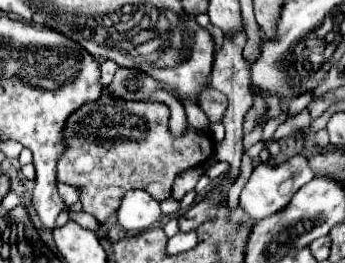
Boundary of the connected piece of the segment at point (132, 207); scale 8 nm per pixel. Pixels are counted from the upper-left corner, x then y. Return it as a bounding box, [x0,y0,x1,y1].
[119,190,159,230]

